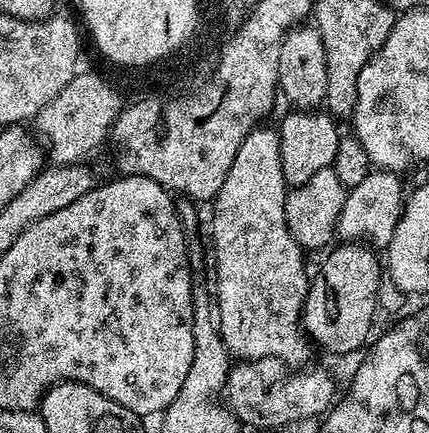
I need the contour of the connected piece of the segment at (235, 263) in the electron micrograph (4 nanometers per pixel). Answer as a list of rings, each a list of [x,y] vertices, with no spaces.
[[[256,126],[241,142],[241,150],[237,150],[237,158],[233,158],[233,166],[229,166],[229,174],[225,174],[225,182],[221,190],[215,195],[211,212],[211,244],[215,247],[215,288],[213,287],[213,300],[217,305],[217,319],[219,321],[219,333],[225,342],[227,351],[232,357],[238,358],[243,362],[267,362],[270,356],[280,356],[287,364],[291,366],[303,366],[311,356],[313,345],[303,330],[303,303],[307,297],[309,287],[309,272],[307,276],[307,264],[303,261],[305,250],[295,241],[293,234],[287,225],[285,218],[285,202],[289,185],[285,182],[285,174],[281,170],[281,150],[279,149],[279,133],[274,127],[263,128],[267,126]]]

